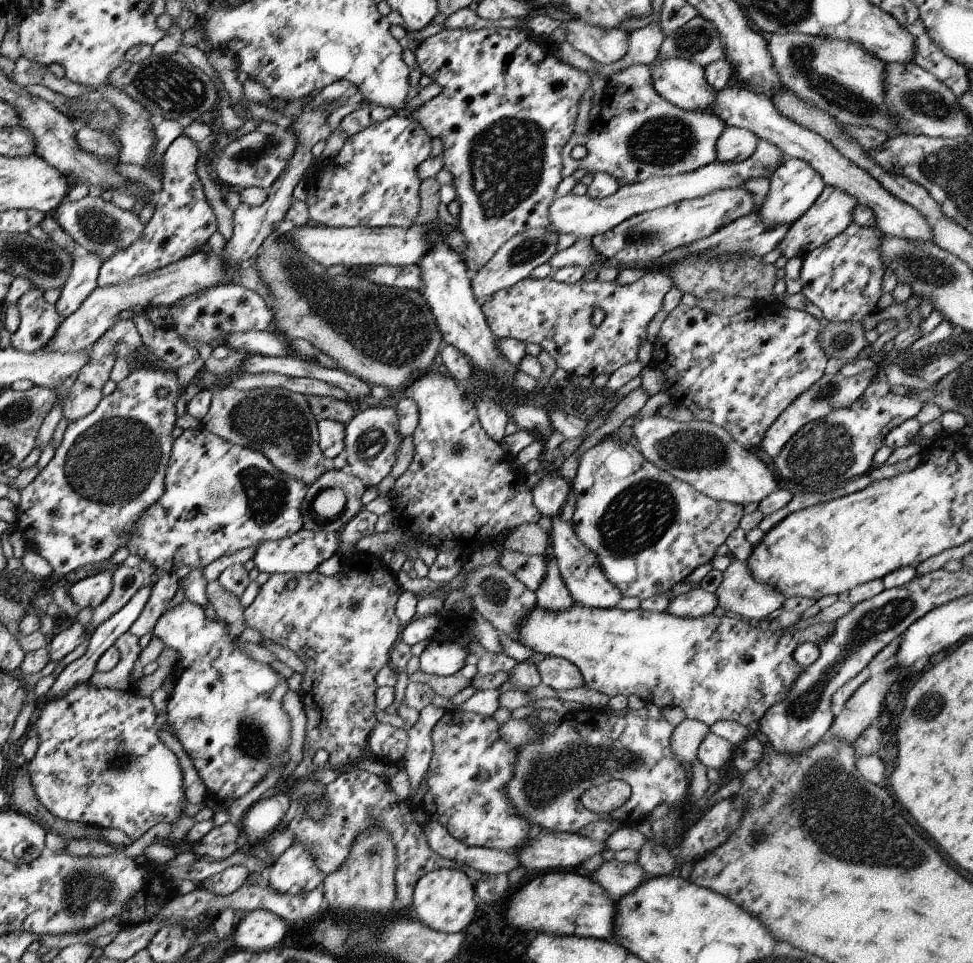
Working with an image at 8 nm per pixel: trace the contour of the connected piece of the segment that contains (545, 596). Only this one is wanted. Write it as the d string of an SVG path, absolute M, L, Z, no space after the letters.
M551 554L547 556L547 572L545 572L545 578L541 582L543 584L535 590L539 608L551 610L551 612L563 612L563 610L573 606L569 590L563 584L557 562L555 562L555 558Z

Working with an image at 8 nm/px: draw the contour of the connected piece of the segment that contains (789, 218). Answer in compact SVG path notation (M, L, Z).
M787 158L785 162L781 162L781 166L777 166L777 170L769 176L769 190L765 196L765 202L761 204L761 208L757 210L759 220L767 226L767 228L775 228L775 226L791 226L793 222L797 222L813 204L815 200L821 196L825 188L823 178L803 160L797 158Z

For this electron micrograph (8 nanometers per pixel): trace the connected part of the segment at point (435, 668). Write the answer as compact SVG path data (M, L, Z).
M431 640L427 650L419 656L419 672L445 678L445 676L459 674L459 670L467 662L471 662L469 652L463 650L459 644Z

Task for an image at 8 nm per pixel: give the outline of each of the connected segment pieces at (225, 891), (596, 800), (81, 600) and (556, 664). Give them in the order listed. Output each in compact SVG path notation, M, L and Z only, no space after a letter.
M229 866L205 878L203 882L195 884L195 888L199 888L201 892L219 896L219 898L227 898L227 896L233 896L247 882L247 878L249 878L249 872L243 866Z
M611 780L607 784L589 788L587 792L583 792L581 796L581 806L585 806L587 810L595 812L599 818L607 818L609 814L613 814L617 808L621 808L627 798L631 796L631 786L623 780Z
M103 570L95 576L79 580L67 592L73 598L73 602L79 606L79 610L81 608L95 610L109 596L111 590L113 590L113 574Z
M543 658L541 662L535 664L541 682L549 688L557 690L571 690L571 688L579 688L583 686L583 676L577 670L577 666L573 666L569 660L565 658Z

